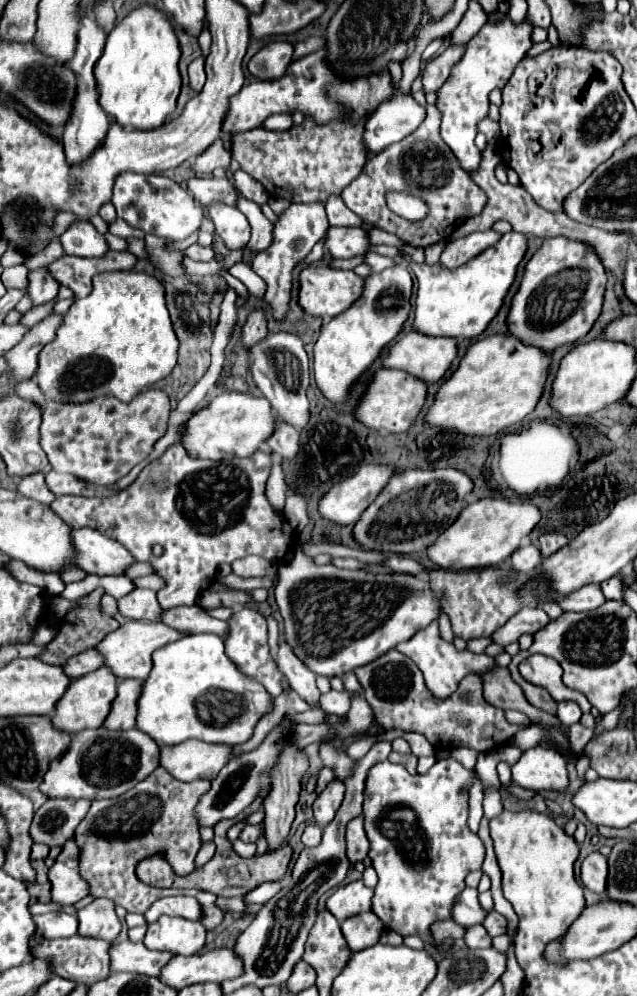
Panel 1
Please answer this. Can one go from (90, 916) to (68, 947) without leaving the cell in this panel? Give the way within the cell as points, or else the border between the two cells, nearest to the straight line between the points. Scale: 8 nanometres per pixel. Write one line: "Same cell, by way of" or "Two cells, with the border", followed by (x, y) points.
Two cells, with the border (78, 935), (84, 936), (85, 938), (106, 940), (111, 944)

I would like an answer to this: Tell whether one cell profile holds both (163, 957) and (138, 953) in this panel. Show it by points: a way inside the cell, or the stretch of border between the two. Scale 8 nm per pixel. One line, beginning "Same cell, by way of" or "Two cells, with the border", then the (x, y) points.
Same cell, by way of (151, 956)

